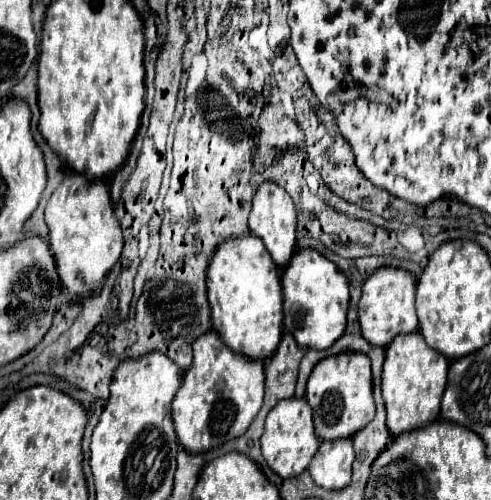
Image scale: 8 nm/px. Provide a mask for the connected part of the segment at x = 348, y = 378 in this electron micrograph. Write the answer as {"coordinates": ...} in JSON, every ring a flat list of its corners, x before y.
{"coordinates":[[341,352,337,356,323,358,315,364,305,394,313,408,315,434,321,440,351,438,357,434,357,430,365,428,375,414,371,392,371,360,359,352]]}

